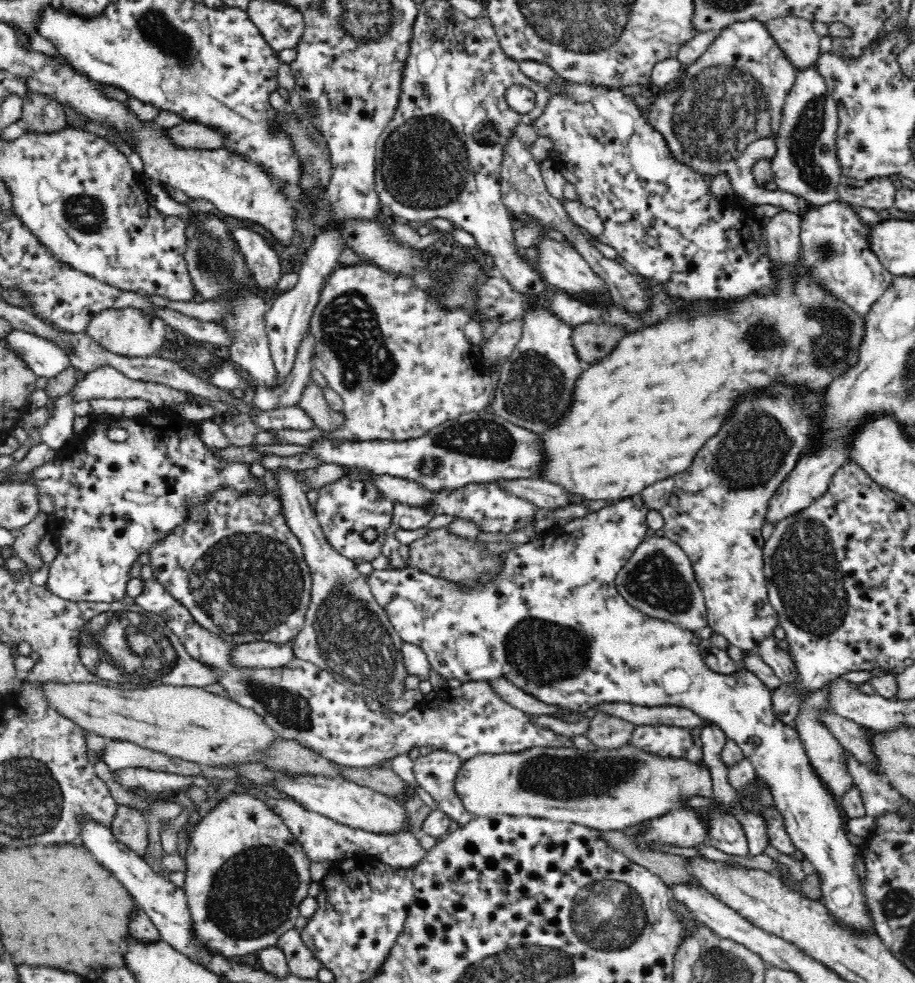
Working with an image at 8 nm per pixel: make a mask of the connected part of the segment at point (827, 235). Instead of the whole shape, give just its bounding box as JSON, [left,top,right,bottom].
[799,202,893,315]

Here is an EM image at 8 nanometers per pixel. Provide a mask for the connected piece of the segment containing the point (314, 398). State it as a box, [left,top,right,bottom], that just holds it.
[296,376,343,431]

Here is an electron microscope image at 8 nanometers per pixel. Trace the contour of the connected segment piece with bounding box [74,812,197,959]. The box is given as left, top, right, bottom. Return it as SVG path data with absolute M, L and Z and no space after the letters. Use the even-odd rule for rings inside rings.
M76 812L76 823L78 823L78 836L82 838L82 844L94 854L94 858L110 870L134 896L134 900L142 906L142 909L148 913L152 922L158 927L160 937L172 947L183 952L186 956L194 959L197 950L191 946L190 923L188 923L189 913L186 905L184 891L178 888L167 878L160 876L152 870L152 866L147 864L144 859L140 859L136 853L133 853L128 847L114 836L111 828L91 817L91 812Z

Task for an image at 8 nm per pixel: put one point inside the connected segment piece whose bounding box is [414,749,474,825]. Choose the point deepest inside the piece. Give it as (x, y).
(435, 772)

